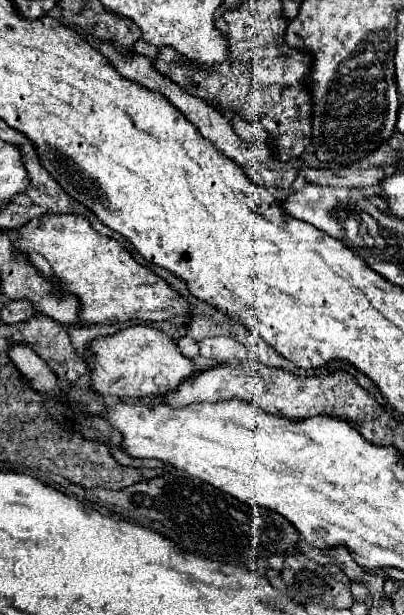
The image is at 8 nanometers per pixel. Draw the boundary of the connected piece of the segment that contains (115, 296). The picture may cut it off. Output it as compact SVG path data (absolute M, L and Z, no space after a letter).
M44 214L30 220L20 230L16 248L48 278L60 282L82 302L80 318L88 324L116 322L162 322L190 314L190 304L168 282L150 268L140 266L134 256L114 238L100 236L90 228L86 216Z

